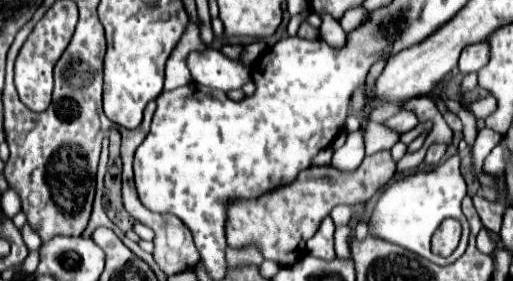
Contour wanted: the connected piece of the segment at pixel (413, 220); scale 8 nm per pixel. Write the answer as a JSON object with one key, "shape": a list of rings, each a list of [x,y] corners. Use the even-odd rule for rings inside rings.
{"shape":[[[452,155],[434,171],[418,171],[410,177],[398,179],[392,185],[388,185],[382,191],[376,203],[376,209],[368,221],[370,233],[390,243],[396,243],[420,257],[426,257],[436,265],[450,265],[466,251],[466,245],[468,245],[470,229],[468,229],[468,221],[464,219],[460,211],[460,201],[464,199],[464,195],[466,195],[466,183],[464,183],[464,177],[460,175],[460,157]],[[446,217],[454,217],[462,223],[460,245],[456,247],[456,255],[450,255],[448,259],[438,257],[430,251],[430,237]]]}

